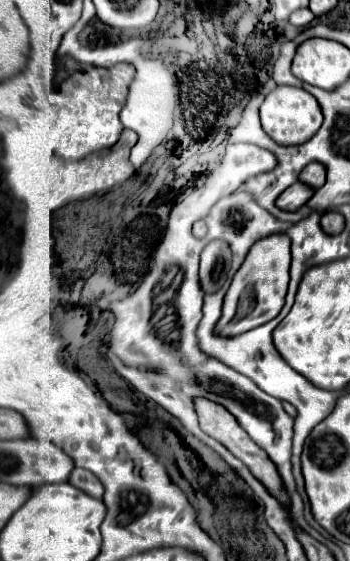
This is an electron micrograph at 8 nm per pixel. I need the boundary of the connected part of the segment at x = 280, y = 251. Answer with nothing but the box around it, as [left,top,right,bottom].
[215,233,291,337]

